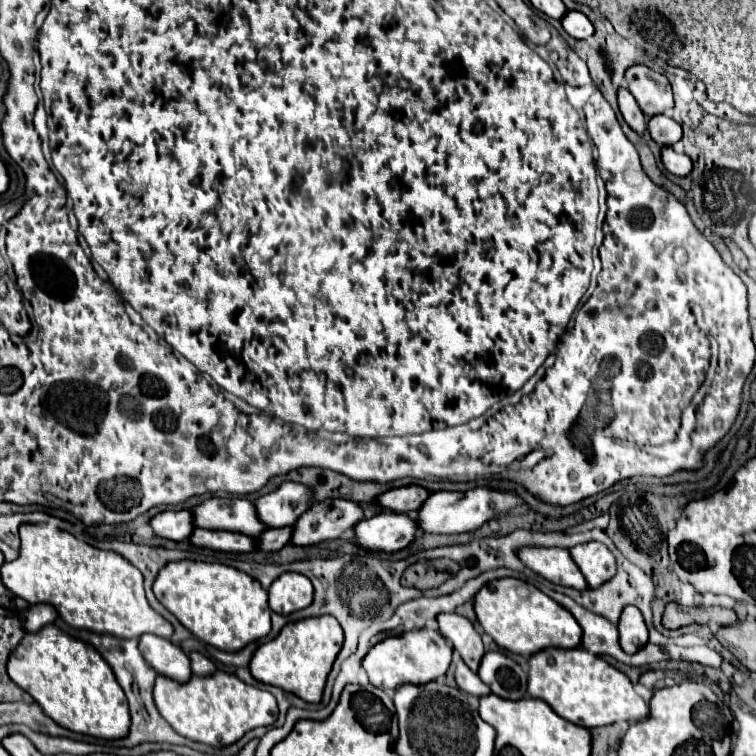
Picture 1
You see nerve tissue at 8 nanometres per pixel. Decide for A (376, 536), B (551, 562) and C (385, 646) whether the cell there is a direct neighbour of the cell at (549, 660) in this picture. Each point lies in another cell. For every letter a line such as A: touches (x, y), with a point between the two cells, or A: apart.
A: apart
B: apart
C: apart

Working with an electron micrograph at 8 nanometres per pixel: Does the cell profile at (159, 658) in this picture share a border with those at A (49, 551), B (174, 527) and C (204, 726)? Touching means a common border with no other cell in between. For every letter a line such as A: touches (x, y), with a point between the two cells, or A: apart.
A: touches (153, 634)
B: apart
C: touches (174, 679)

